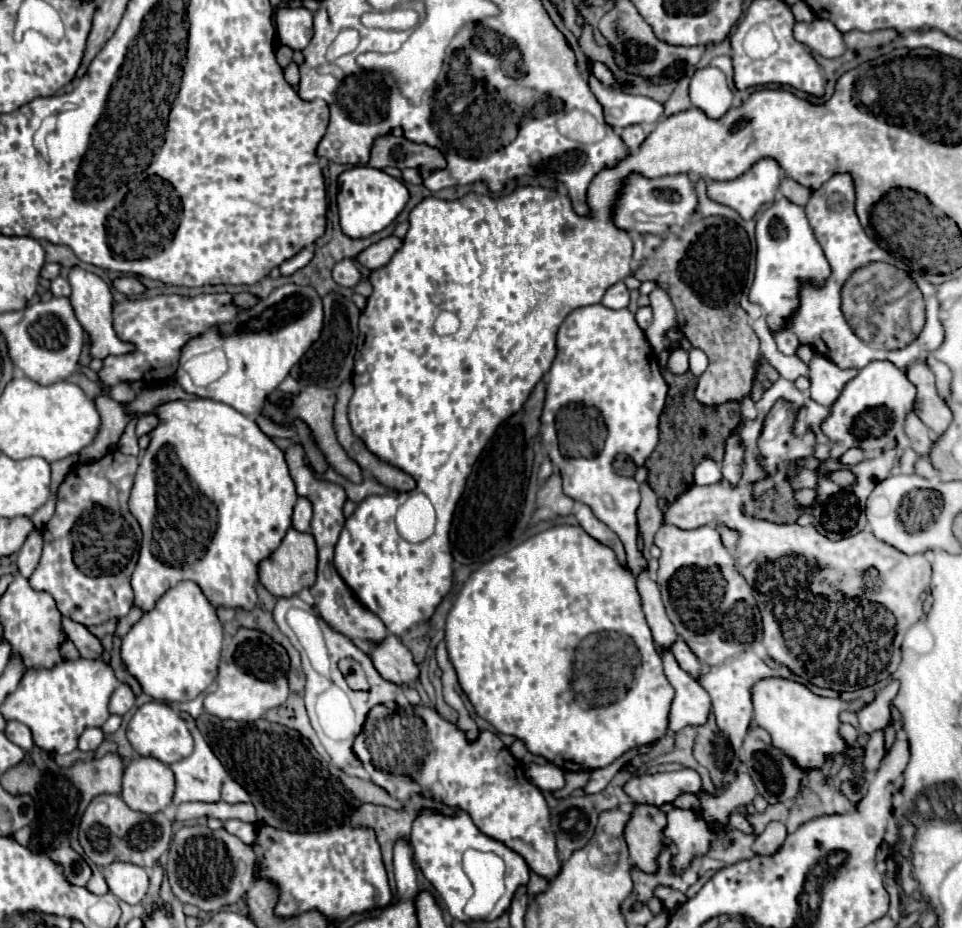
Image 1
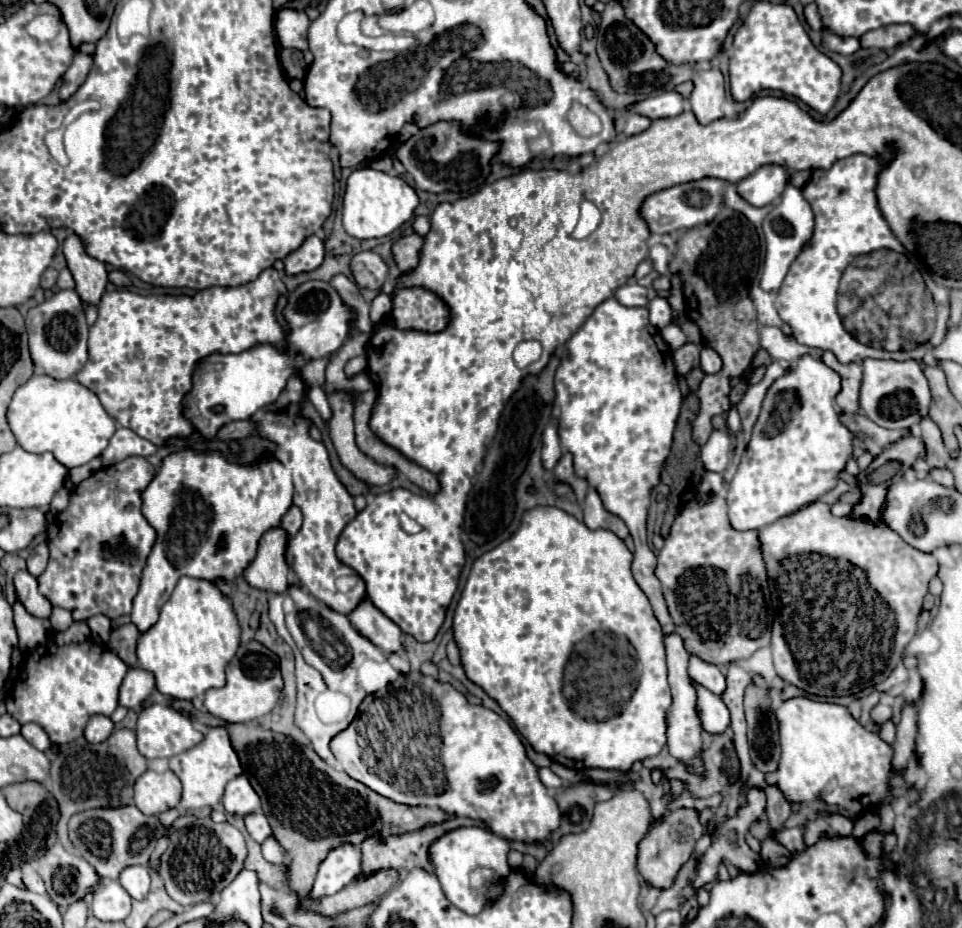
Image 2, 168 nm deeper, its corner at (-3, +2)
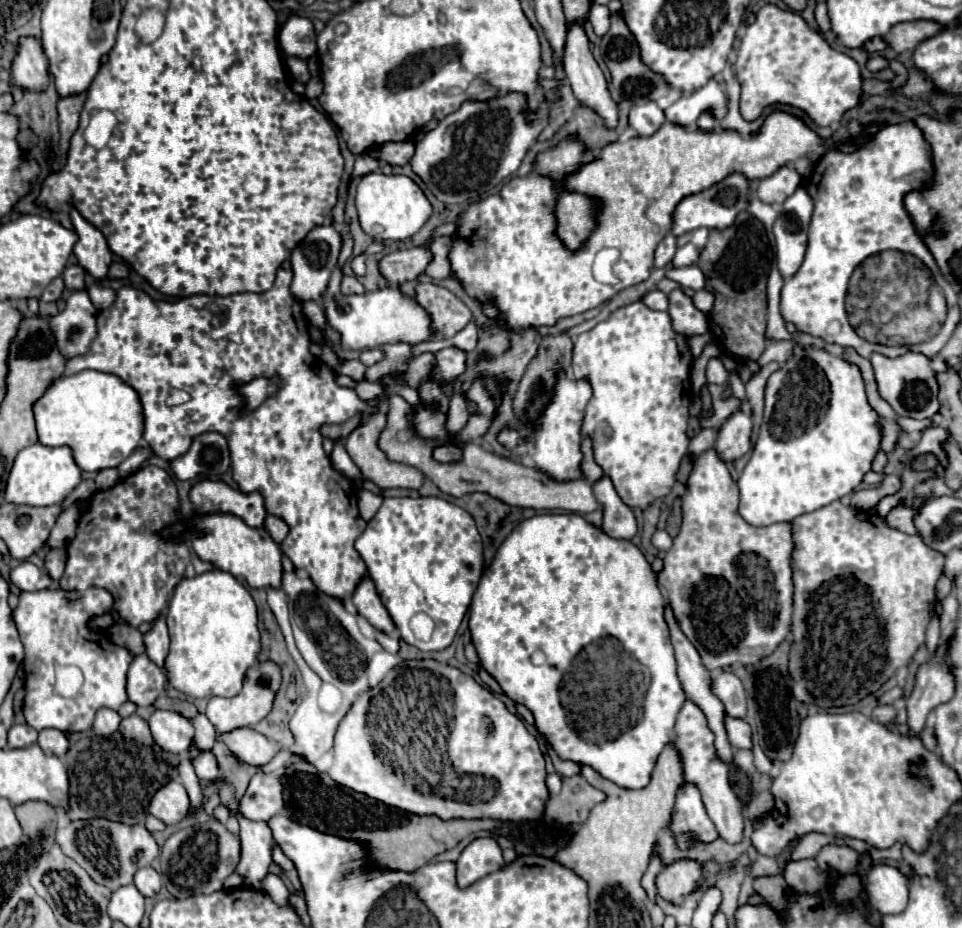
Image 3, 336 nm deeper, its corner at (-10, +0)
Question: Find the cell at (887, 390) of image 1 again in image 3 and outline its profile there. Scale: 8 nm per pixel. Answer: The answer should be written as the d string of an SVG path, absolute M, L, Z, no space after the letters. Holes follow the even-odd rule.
M906 352L904 356L898 356L898 358L886 358L880 354L872 354L870 362L874 366L878 392L892 406L896 416L924 420L924 418L932 418L940 410L938 384L934 378L934 370L930 368L930 360L924 354Z

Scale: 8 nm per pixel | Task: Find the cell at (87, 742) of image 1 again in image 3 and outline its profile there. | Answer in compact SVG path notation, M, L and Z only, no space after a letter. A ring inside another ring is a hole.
M100 708L100 712L96 712L96 720L94 720L94 734L98 736L110 736L118 730L120 726L120 716L118 712L114 710L108 710L108 708Z

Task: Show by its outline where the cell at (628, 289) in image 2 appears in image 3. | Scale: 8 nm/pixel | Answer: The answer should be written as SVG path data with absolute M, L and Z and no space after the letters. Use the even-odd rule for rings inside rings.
M652 290L652 292L644 294L640 300L652 310L666 310L668 308L668 296L660 290Z

